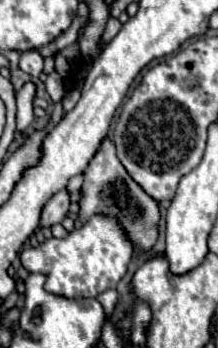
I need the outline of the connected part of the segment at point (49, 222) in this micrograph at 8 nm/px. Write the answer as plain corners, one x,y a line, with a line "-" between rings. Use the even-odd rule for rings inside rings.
55,193
43,207
41,217
39,217
39,227
41,229
51,229
53,225
61,223
67,217
69,211
69,197
67,193

